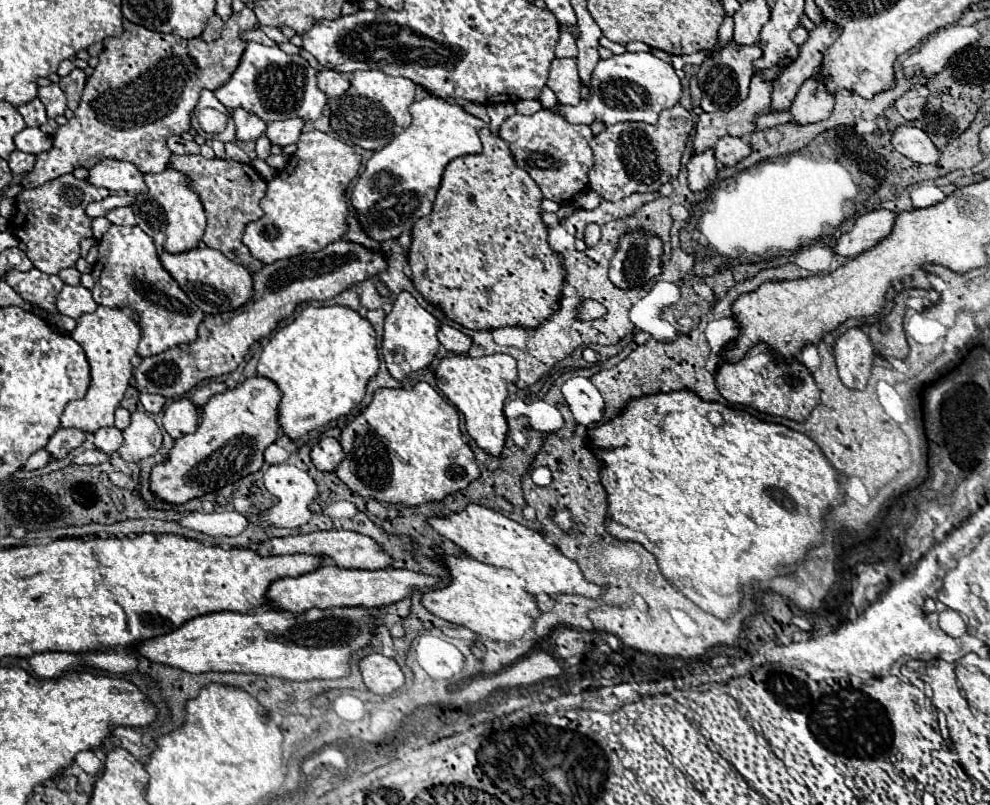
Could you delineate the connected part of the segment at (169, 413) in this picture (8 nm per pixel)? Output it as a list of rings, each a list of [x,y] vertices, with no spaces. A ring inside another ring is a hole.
[[[189,398],[173,400],[163,414],[165,414],[163,416],[163,428],[167,430],[167,434],[173,440],[197,430],[199,416],[197,416],[197,408],[193,406],[193,402]]]

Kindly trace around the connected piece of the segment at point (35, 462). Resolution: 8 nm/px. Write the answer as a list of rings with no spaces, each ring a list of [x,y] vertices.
[[[41,448],[41,450],[37,450],[37,452],[27,460],[25,470],[37,470],[37,468],[43,468],[47,462],[49,462],[49,454]]]

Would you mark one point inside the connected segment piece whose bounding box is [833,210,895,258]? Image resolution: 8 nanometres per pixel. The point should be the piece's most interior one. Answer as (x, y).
(870, 229)

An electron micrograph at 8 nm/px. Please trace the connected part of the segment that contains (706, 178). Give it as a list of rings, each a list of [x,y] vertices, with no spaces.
[[[705,150],[703,154],[691,156],[687,168],[689,168],[689,188],[695,194],[703,192],[717,178],[717,162],[713,150]]]

